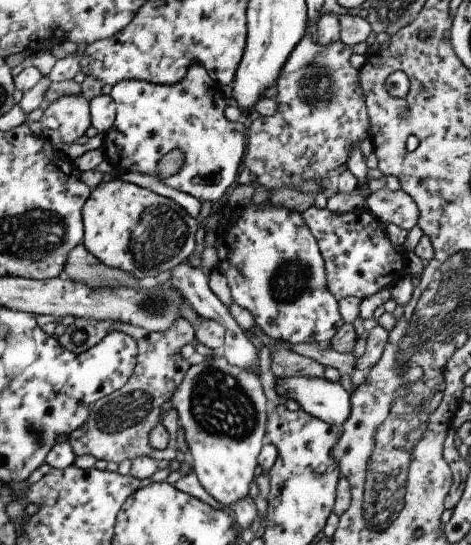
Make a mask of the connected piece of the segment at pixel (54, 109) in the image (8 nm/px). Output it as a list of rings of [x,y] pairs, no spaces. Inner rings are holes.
[[[81,95],[60,97],[43,110],[39,118],[41,136],[52,145],[59,143],[74,143],[84,135],[91,125],[89,121],[89,101]]]

